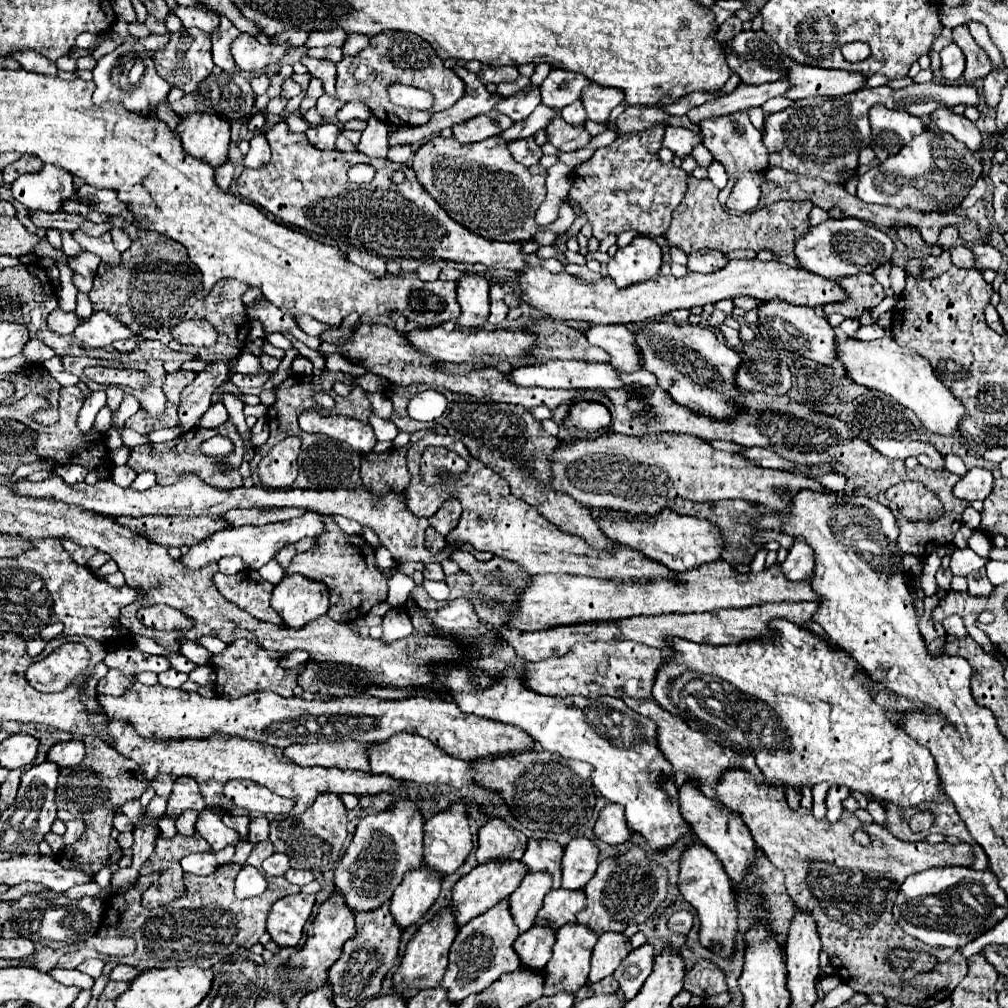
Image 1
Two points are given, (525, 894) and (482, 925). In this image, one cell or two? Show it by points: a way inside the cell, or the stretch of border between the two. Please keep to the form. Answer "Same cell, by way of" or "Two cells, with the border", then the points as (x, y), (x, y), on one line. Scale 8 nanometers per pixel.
Two cells, with the border (510, 897), (510, 913), (513, 915), (514, 925), (518, 926), (520, 933)

